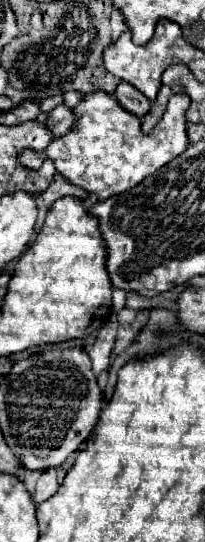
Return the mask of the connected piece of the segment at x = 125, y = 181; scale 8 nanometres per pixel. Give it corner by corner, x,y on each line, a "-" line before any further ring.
90,92
74,108
76,122
66,136
52,140
42,152
20,152
18,162
24,168
36,170
46,158
50,158
54,160
56,170
70,184
76,184
86,192
94,192
98,200
106,200
118,192
134,188
134,184
140,184
146,176
154,174
158,168
162,168
188,148
184,118
188,106
188,96
172,96
162,120
154,126
150,134
142,134
140,120
134,114
126,112
112,96

